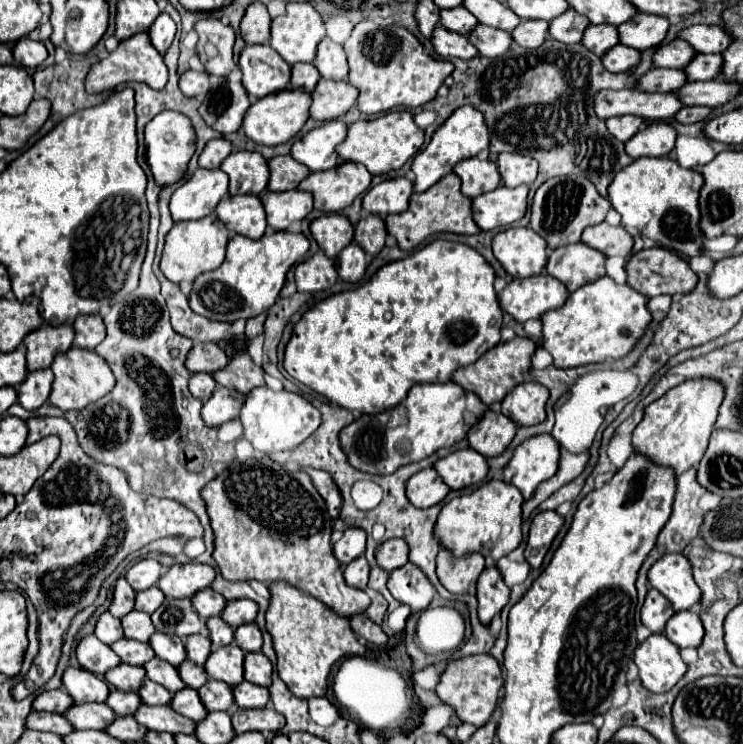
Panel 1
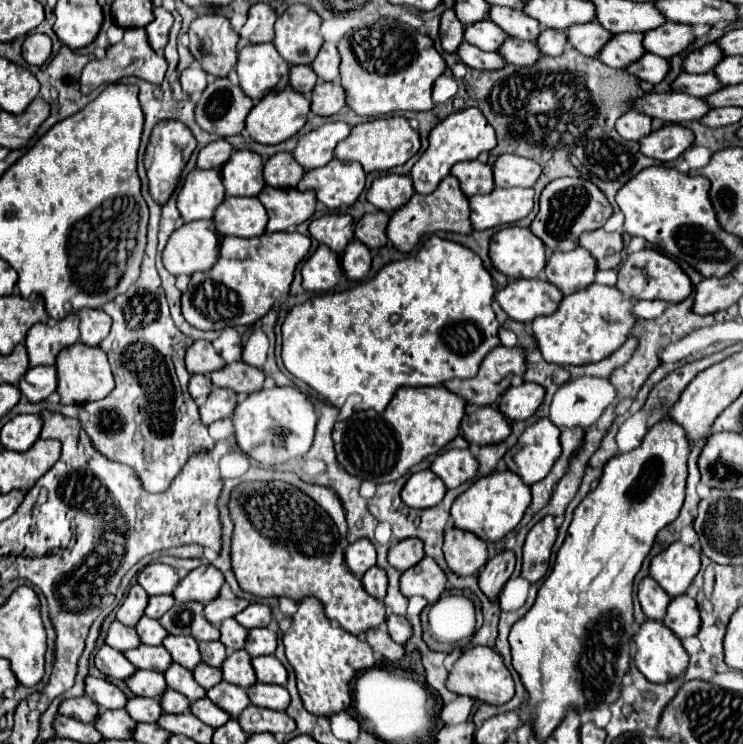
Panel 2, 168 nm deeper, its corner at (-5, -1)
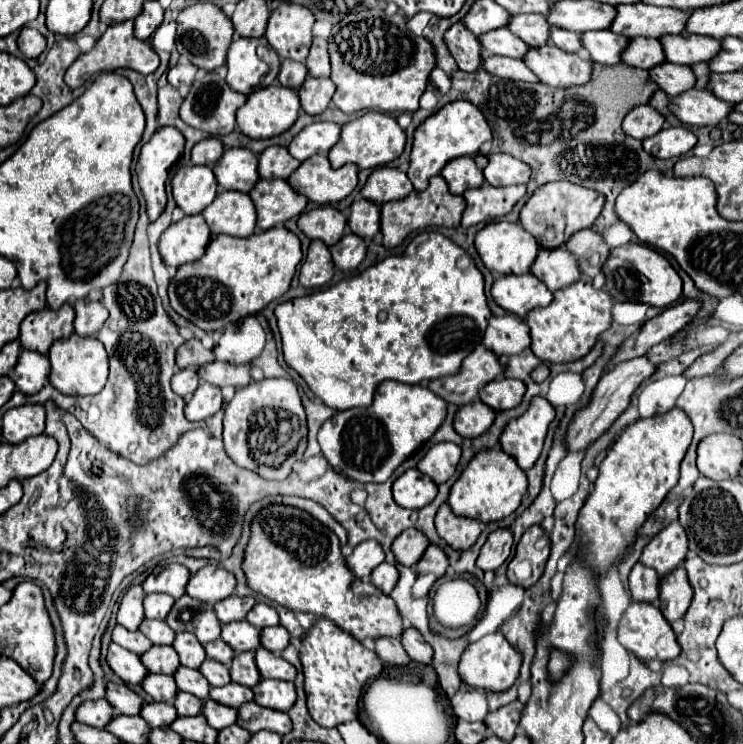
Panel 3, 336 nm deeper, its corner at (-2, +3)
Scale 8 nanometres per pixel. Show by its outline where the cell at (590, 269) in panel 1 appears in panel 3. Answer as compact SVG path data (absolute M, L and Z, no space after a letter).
M560 246L554 250L540 250L536 262L532 264L532 274L542 280L550 292L562 290L572 282L578 282L582 272L578 268L578 260L568 248Z

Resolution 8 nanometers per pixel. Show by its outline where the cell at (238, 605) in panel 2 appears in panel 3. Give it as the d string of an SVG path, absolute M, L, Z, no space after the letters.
M228 596L220 602L214 604L214 612L218 616L218 620L222 624L226 622L234 622L234 620L244 620L248 610L256 604L256 600L252 596L244 596L244 598L238 598L238 596Z

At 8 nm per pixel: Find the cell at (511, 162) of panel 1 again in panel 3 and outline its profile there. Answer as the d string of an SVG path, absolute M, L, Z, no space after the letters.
M490 154L488 166L484 168L484 178L492 186L512 186L528 184L530 168L522 160L508 154Z

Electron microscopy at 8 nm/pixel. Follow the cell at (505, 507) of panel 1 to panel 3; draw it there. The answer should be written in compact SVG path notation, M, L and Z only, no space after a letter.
M484 450L470 460L466 470L454 482L448 504L452 512L460 518L472 518L484 524L498 522L510 516L520 506L520 500L526 488L528 488L526 474L522 472L520 466L516 466L516 460L512 460L502 450Z

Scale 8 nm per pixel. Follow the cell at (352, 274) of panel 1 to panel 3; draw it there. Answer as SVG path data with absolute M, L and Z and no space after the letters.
M348 232L330 250L332 250L332 258L334 258L336 268L342 270L342 272L356 270L362 264L362 260L366 258L366 246L364 246L364 242L360 240L360 236L356 236L352 232Z

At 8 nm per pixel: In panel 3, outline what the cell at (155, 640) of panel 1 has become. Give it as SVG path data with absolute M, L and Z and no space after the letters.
M180 632L176 634L174 640L174 650L180 656L180 664L188 666L188 668L200 668L200 664L206 660L204 648L202 644L196 640L196 636L192 636L190 632Z

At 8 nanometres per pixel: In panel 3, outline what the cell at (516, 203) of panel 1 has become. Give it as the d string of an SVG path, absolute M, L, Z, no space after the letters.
M484 184L480 188L466 190L464 192L466 210L462 216L462 226L468 228L486 220L506 216L524 194L526 194L526 186L494 188L490 184Z

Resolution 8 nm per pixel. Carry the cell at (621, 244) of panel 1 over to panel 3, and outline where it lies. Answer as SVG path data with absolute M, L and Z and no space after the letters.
M592 228L574 232L570 236L570 242L566 242L566 246L570 248L570 252L576 254L582 274L586 274L590 278L594 278L602 270L604 262L610 256L610 250L612 250L604 242L604 238L598 232L594 232Z

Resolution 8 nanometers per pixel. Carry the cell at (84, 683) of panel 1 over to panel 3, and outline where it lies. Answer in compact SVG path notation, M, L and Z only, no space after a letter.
M106 682L106 700L112 704L116 714L138 714L142 706L142 698L132 692L126 684Z

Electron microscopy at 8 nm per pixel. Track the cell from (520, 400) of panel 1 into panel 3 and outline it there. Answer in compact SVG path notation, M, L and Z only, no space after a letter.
M502 378L486 384L480 390L480 400L494 408L496 412L516 408L526 392L526 384L522 380L512 380L512 378Z

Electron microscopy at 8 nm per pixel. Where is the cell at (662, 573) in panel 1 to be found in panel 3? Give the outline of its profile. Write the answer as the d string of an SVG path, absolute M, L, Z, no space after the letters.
M678 522L668 524L652 542L644 548L640 562L648 568L654 568L660 576L674 572L688 554L688 538L684 528Z

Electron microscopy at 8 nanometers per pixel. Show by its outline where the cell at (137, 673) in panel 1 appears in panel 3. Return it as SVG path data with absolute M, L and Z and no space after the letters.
M148 674L142 680L142 688L156 700L156 702L168 702L172 704L178 688L174 684L174 678L168 674Z

